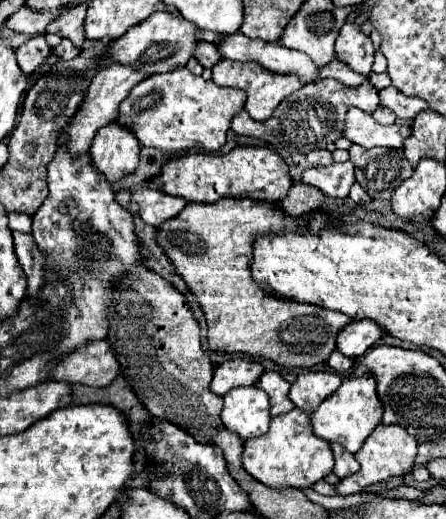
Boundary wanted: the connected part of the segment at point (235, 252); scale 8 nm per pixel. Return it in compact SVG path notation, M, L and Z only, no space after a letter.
M223 198L213 204L189 202L181 214L157 228L157 244L165 250L191 294L197 294L207 320L207 342L213 352L243 352L285 368L311 368L327 362L335 350L339 330L351 318L313 304L271 298L259 290L249 270L255 236L301 226L299 220L285 216L271 204L249 198Z

